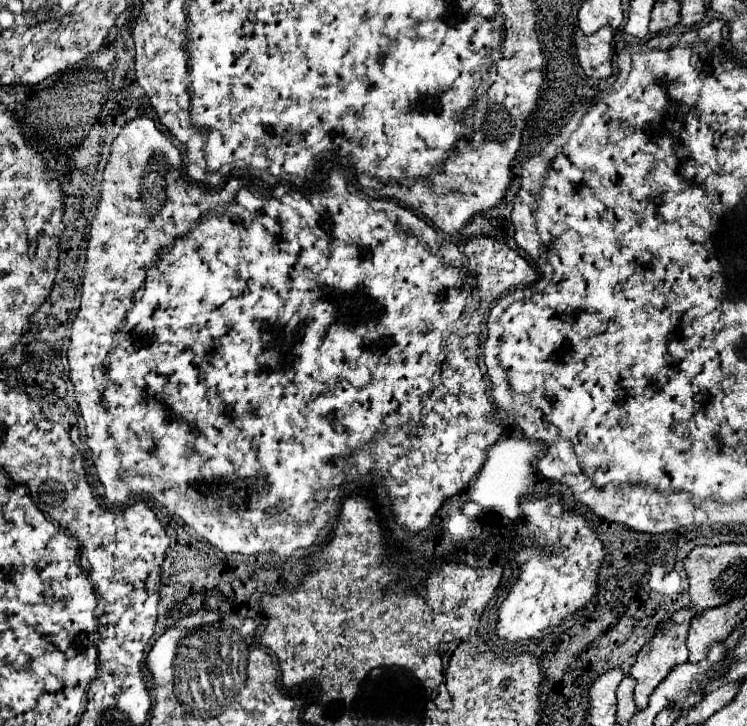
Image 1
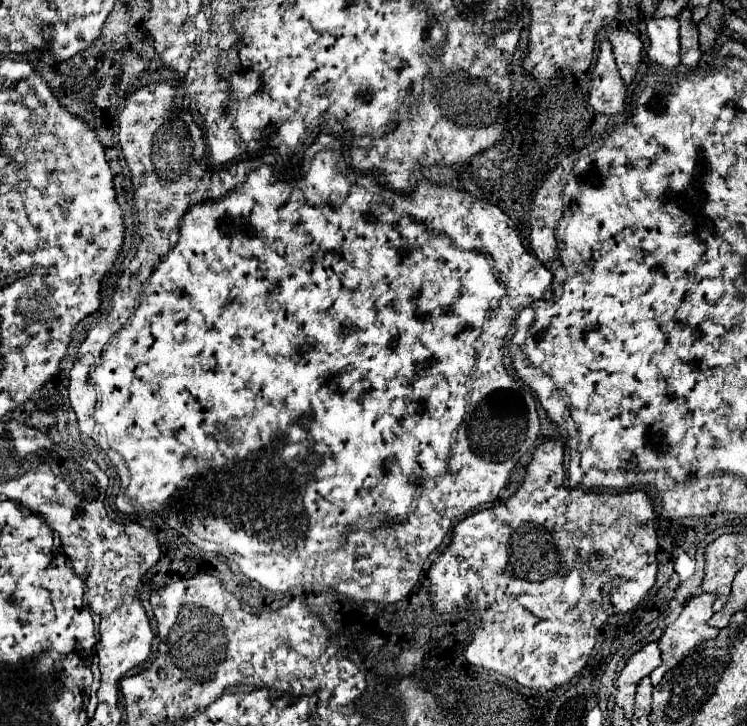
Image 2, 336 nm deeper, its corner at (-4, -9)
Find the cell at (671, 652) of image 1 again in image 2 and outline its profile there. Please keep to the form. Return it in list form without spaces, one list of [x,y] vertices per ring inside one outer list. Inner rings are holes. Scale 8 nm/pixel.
[[[702,593],[702,595],[694,597],[694,599],[690,599],[690,603],[684,607],[684,611],[678,615],[678,619],[664,631],[664,635],[660,637],[660,643],[658,643],[660,651],[662,651],[662,665],[656,667],[650,673],[650,679],[652,679],[654,687],[660,683],[660,679],[664,677],[664,673],[668,669],[678,665],[692,651],[696,651],[700,647],[700,643],[704,643],[708,639],[714,639],[718,635],[718,629],[708,627],[708,619],[712,617],[712,603],[714,603],[714,599],[716,599],[716,595],[712,595],[712,593]]]

